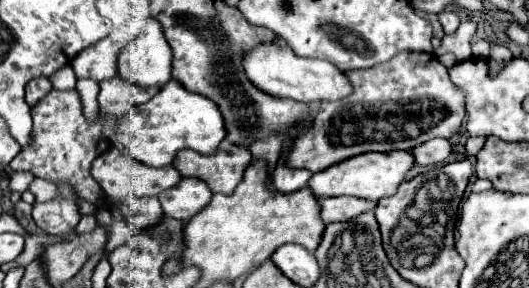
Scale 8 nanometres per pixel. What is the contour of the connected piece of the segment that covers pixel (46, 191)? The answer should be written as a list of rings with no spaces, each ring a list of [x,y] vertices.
[[[35,178],[29,186],[29,190],[38,190],[38,202],[51,201],[58,195],[55,184],[44,179]]]

